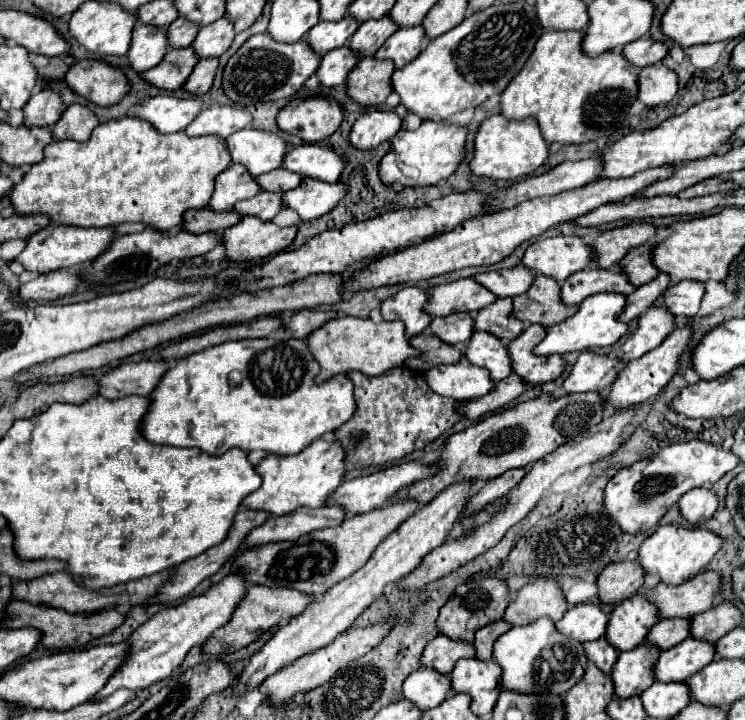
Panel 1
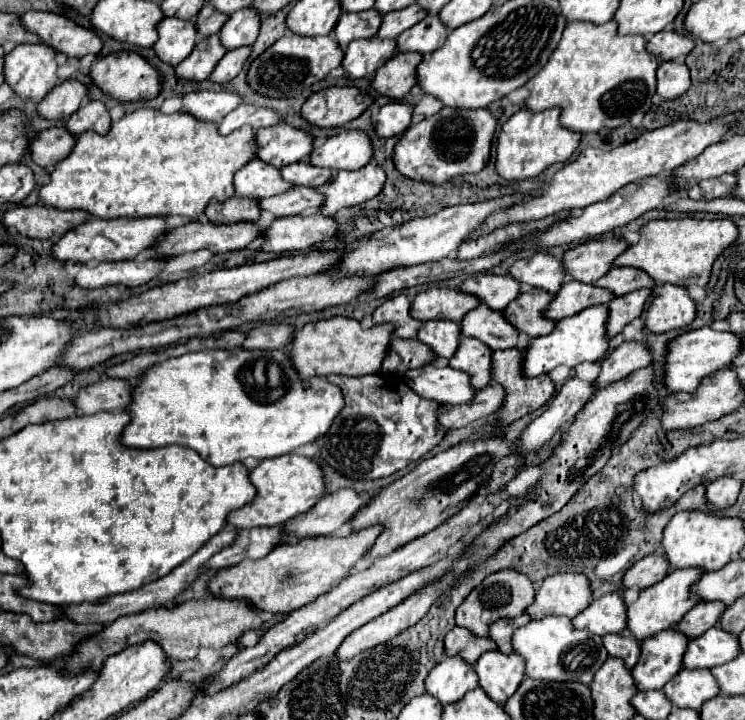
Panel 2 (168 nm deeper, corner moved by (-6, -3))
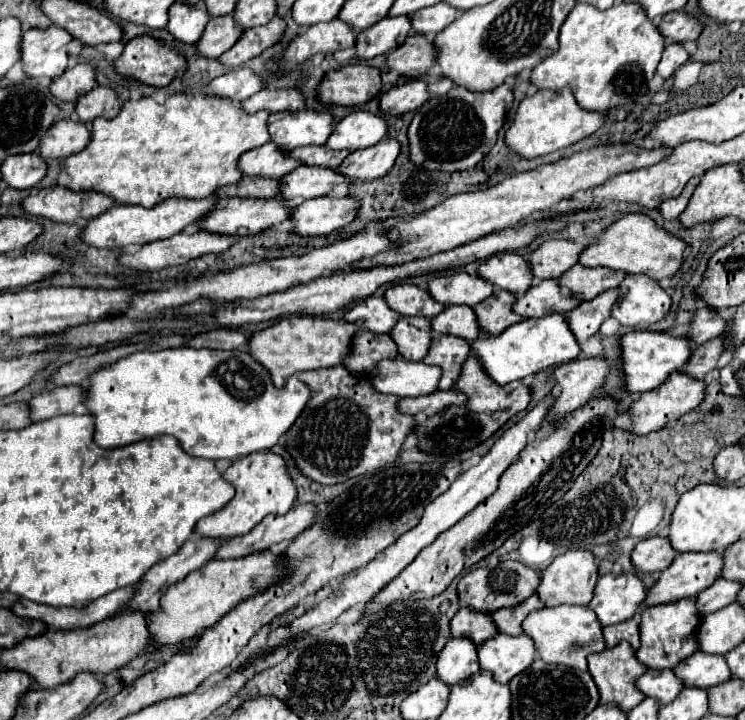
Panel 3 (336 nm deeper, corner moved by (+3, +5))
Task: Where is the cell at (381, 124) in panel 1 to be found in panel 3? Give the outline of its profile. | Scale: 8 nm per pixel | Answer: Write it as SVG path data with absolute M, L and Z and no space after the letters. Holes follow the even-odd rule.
M409 80L405 84L393 86L389 92L381 94L379 106L385 116L401 116L405 112L417 110L429 98L427 84L423 80Z

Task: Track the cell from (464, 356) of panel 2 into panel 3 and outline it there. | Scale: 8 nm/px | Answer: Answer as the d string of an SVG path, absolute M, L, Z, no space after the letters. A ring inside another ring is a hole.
M437 336L433 340L431 350L423 362L443 368L439 390L455 386L455 382L461 378L461 368L463 368L463 362L467 360L469 352L471 352L471 344L463 338Z

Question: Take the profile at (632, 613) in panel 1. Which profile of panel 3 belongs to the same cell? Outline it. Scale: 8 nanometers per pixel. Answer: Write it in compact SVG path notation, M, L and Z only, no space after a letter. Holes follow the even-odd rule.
M685 552L685 554L677 554L675 560L671 562L669 568L665 568L655 584L647 590L647 598L643 602L643 608L649 608L649 606L661 606L661 604L669 604L673 600L683 600L683 598L691 598L691 596L697 596L701 590L709 588L719 572L723 568L723 558L721 554L713 554L713 552Z

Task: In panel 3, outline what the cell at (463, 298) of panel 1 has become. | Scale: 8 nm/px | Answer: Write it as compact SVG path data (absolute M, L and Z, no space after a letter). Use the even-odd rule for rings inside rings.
M397 284L385 292L387 304L403 316L427 316L435 318L445 310L445 304L433 300L433 296L415 284Z

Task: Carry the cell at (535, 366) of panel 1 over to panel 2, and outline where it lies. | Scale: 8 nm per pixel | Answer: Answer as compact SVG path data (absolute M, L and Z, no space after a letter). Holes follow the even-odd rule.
M498 350L492 354L494 358L494 366L492 366L492 376L494 376L494 382L500 384L506 392L506 398L504 398L504 404L502 408L498 410L498 414L494 414L498 426L508 426L512 424L514 420L526 416L526 414L532 414L534 410L538 410L540 406L544 406L552 394L554 394L554 384L550 382L548 376L538 376L538 378L522 378L522 350Z

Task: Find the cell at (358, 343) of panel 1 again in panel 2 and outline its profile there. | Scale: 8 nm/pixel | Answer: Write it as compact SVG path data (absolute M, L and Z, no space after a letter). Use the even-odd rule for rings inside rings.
M344 316L310 322L294 332L292 344L288 346L290 360L294 360L294 368L298 368L302 380L308 380L312 376L330 376L330 374L344 374L344 376L376 374L380 372L382 360L388 352L392 330L394 330L392 324L362 328L358 320L344 318Z

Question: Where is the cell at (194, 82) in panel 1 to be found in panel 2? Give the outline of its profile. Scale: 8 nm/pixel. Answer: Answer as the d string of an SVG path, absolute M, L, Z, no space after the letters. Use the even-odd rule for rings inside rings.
M242 46L238 50L230 50L220 62L218 66L214 68L210 80L212 82L230 82L234 76L240 74L242 66L246 64L246 60L250 58L250 52L252 52L252 46Z

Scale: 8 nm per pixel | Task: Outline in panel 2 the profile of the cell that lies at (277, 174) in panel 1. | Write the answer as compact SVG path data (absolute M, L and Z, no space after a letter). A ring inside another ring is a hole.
M302 160L302 162L294 162L294 164L288 164L286 168L280 170L282 176L296 184L296 186L310 186L310 188L318 188L322 184L326 184L326 180L330 180L330 176L334 174L332 170L328 168L318 168L318 166L312 166L308 160Z

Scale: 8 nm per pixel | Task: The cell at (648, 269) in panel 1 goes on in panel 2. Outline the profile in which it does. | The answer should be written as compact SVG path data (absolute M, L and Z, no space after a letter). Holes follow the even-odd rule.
M610 268L608 274L594 282L594 286L610 290L614 296L624 296L640 288L652 288L654 280L636 268Z

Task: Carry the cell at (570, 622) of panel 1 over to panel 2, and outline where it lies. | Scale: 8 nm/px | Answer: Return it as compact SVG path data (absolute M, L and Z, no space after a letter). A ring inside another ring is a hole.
M612 592L594 600L572 622L578 630L588 630L592 634L604 636L610 632L624 632L626 620L628 618L626 618L624 598L618 592Z

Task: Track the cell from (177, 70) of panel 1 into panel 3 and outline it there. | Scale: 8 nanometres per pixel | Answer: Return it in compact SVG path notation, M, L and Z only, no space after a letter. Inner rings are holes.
M231 16L211 18L203 30L201 40L197 42L197 54L205 58L219 58L227 48L237 42L241 30L233 24Z

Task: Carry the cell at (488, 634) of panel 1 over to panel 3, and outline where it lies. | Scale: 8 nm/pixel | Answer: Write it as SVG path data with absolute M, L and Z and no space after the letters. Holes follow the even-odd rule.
M529 596L527 600L523 600L521 604L513 606L513 608L501 608L499 612L493 612L491 618L497 626L497 632L501 634L509 634L509 636L519 636L521 634L521 622L527 618L529 612L543 608L543 604L537 600L537 596Z

